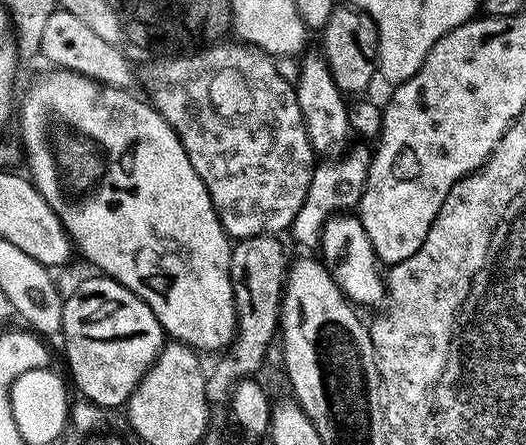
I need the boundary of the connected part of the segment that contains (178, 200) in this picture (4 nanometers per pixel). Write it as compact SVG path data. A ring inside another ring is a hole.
M50 69L47 75L42 75L26 91L26 96L20 99L20 117L22 113L22 139L20 147L24 152L24 163L30 166L28 178L34 184L34 188L52 205L56 217L60 217L63 229L70 236L71 244L91 263L99 267L103 276L116 280L124 285L136 297L140 297L156 313L163 332L171 340L187 343L199 353L205 351L218 351L229 348L234 341L235 327L237 325L237 307L234 304L233 281L230 280L229 261L232 248L232 240L222 227L220 217L212 205L212 197L208 189L204 189L204 181L192 169L192 161L188 161L188 153L184 153L184 145L180 137L164 121L164 117L145 98L137 99L129 90L106 87L96 80L61 69Z

